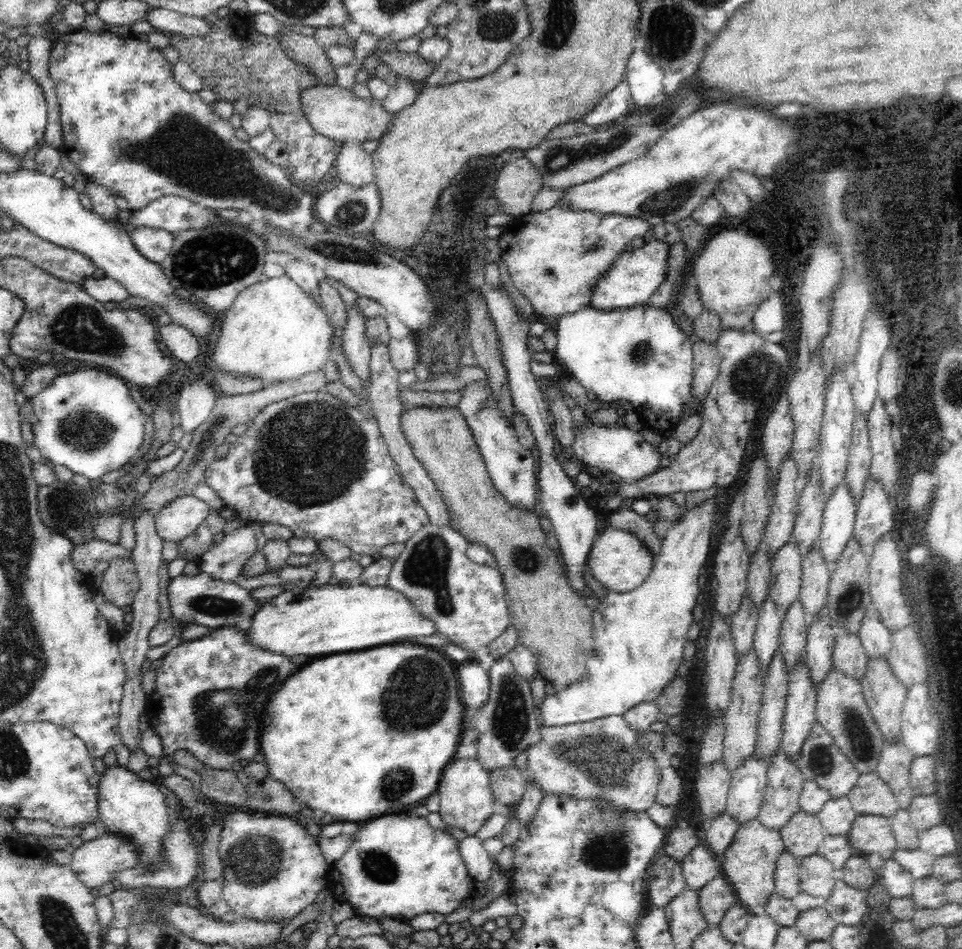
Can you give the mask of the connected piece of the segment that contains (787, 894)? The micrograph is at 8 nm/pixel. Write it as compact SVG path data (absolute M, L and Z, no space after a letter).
M784 851L777 860L775 870L775 894L785 899L796 897L801 891L799 888L798 872L801 859L791 852Z

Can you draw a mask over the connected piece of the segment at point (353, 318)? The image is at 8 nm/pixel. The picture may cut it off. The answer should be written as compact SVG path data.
M321 277L326 280L335 290L339 291L347 311L346 326L341 329L342 345L341 350L352 367L355 376L361 380L361 383L370 388L370 356L371 343L366 337L366 324L369 320L357 308L357 299L359 295L351 288L347 288L343 282L331 278Z

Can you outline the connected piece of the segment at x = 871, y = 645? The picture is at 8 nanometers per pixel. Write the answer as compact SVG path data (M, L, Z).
M872 605L866 610L865 618L862 618L858 636L869 658L880 658L880 656L887 658L892 650L892 633L886 628L878 611Z

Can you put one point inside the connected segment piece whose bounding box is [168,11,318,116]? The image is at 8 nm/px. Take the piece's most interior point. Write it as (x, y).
(242, 66)

